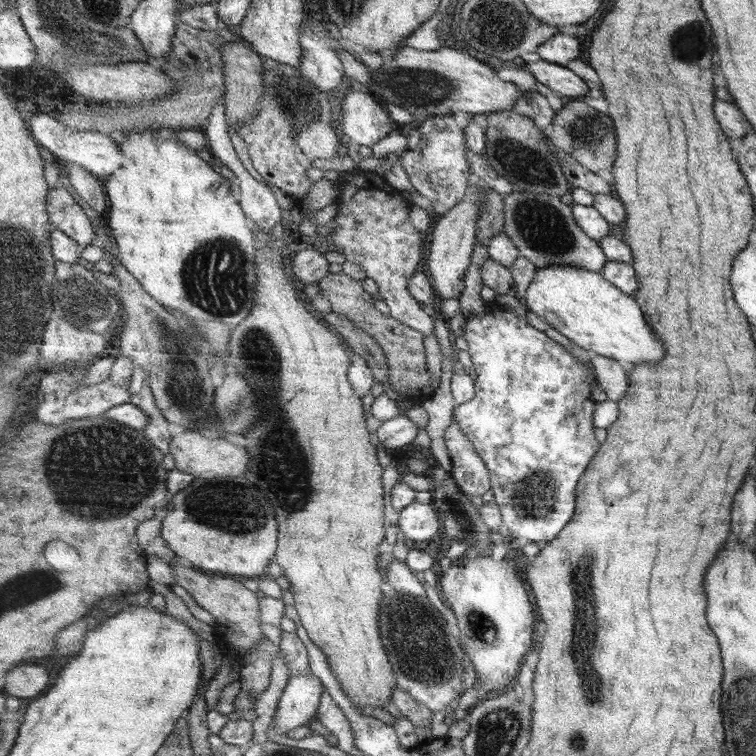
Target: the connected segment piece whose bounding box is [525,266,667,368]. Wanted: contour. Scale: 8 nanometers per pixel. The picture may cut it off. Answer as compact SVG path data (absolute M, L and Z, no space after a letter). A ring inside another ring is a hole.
M547 266L536 269L526 290L529 311L589 353L615 358L626 368L655 364L667 354L665 344L651 330L637 300L624 294L603 273L577 266Z

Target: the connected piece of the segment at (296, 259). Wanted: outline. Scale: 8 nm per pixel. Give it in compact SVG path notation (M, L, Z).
M311 244L309 248L297 252L288 263L291 274L301 285L317 283L321 278L329 276L331 262L325 258L325 252L319 252Z

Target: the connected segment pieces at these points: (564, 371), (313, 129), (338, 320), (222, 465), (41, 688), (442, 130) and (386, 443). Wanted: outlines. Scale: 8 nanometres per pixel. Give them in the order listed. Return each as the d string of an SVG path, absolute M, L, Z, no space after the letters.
M495 300L487 302L487 311L483 315L467 318L465 330L464 338L468 342L468 352L473 362L473 368L478 376L476 378L477 394L473 400L455 407L454 420L461 425L461 430L473 442L479 456L485 460L485 464L488 466L492 480L494 501L501 508L504 524L507 526L509 534L520 543L533 541L541 546L545 545L548 542L554 541L573 520L576 513L576 490L578 489L579 481L583 473L589 468L591 462L594 461L594 456L599 452L602 445L595 438L596 426L594 425L594 414L597 403L593 400L593 388L599 386L595 368L593 368L591 359L587 363L579 362L565 346L561 346L559 342L549 338L545 332L533 328L526 319L517 316L515 312L505 310L505 308L495 303Z
M326 118L315 120L307 124L301 132L297 132L297 141L300 150L314 160L341 160L341 142L337 131Z
M331 310L329 313L323 313L322 316L332 330L337 331L345 339L351 353L361 355L367 360L367 364L374 371L376 381L389 384L389 363L379 342L367 331L359 329L351 319L339 313Z
M188 430L171 437L171 454L176 461L177 470L193 474L197 479L216 479L217 477L241 476L249 468L249 454L243 446L235 446L233 438L225 436L207 438L197 430Z
M19 665L7 673L6 696L17 699L43 697L51 688L51 674L38 665Z
M437 114L422 124L404 130L407 146L401 155L401 164L417 193L431 200L434 211L445 216L463 202L473 175L466 156L466 135L459 128L453 114Z
M399 415L383 422L376 430L374 439L388 452L395 453L411 445L417 435L419 435L417 424L407 416Z

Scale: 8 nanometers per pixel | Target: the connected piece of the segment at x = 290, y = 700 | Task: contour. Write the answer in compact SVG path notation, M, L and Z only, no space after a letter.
M301 673L287 680L280 697L271 735L284 735L291 729L298 729L316 718L321 698L324 694L324 684L315 673Z

